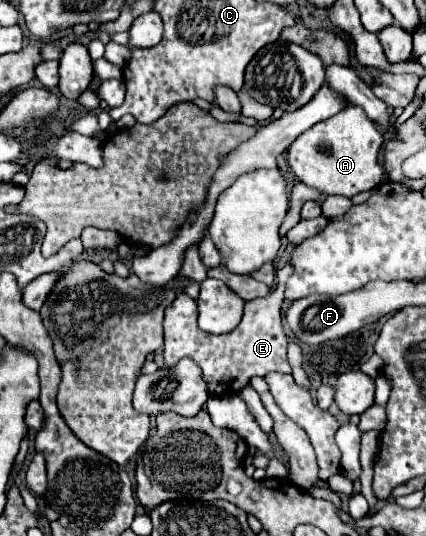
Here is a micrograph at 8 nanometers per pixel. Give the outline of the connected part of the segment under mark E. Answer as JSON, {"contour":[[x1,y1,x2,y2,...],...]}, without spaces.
{"contour":[[290,261,278,269,278,287,270,291,268,297,246,301,246,309,238,327,226,335,210,335,198,329,196,325,196,301,186,293,178,293,172,305,166,309,164,319,164,363,174,367,182,357,192,359,202,369,202,379,208,383,210,395,230,395,238,393,242,387,248,385,250,377,260,375,264,377,270,371,290,373,290,365,286,361,286,335,282,331,280,319,280,305,284,299,286,279,290,277,292,267]]}

